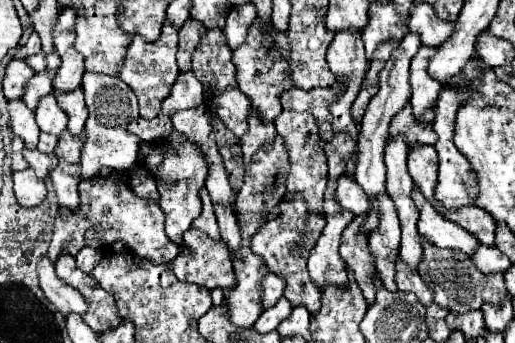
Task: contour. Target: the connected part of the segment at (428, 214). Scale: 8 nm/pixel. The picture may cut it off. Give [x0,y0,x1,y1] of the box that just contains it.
[412,187,478,259]

